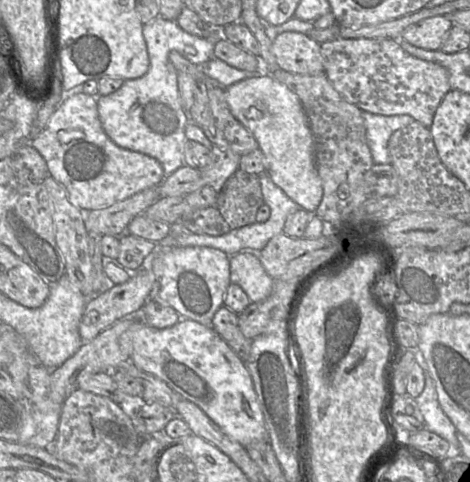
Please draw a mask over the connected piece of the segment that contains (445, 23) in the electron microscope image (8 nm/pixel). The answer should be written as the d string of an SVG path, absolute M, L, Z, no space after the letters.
M435 16L408 26L399 39L425 50L439 50L452 27L450 16Z

